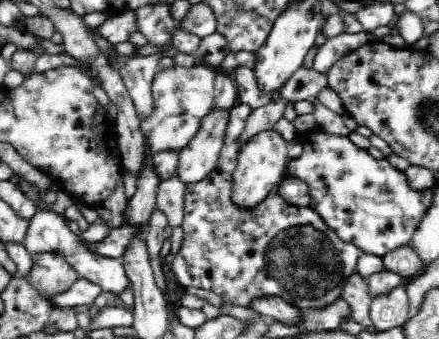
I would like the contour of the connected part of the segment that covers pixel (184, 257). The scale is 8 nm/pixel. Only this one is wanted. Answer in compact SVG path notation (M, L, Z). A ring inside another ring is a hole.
M239 101L228 111L217 167L203 181L186 188L181 225L184 238L179 253L169 258L168 263L181 288L191 286L213 291L225 302L239 307L249 308L249 302L255 297L281 297L299 311L305 307L325 307L341 296L343 283L356 272L363 253L355 245L344 242L309 206L291 205L275 191L254 212L240 211L231 203L230 185L240 147L238 135L241 135L251 111L251 106Z

